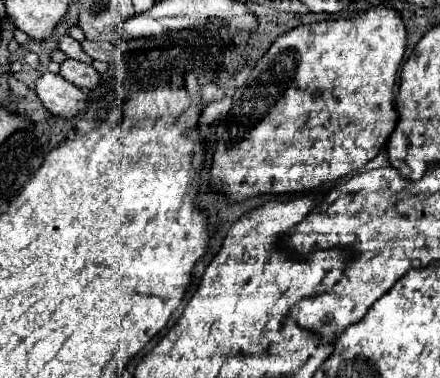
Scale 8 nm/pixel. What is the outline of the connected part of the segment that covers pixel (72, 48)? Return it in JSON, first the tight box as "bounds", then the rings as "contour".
{"bounds":[59,36,93,64],"contour":[[[63,36],[61,42],[59,42],[59,48],[73,60],[79,60],[79,62],[85,62],[85,64],[93,64],[93,58],[87,56],[81,48],[81,44],[77,40],[73,40],[71,36]]]}

